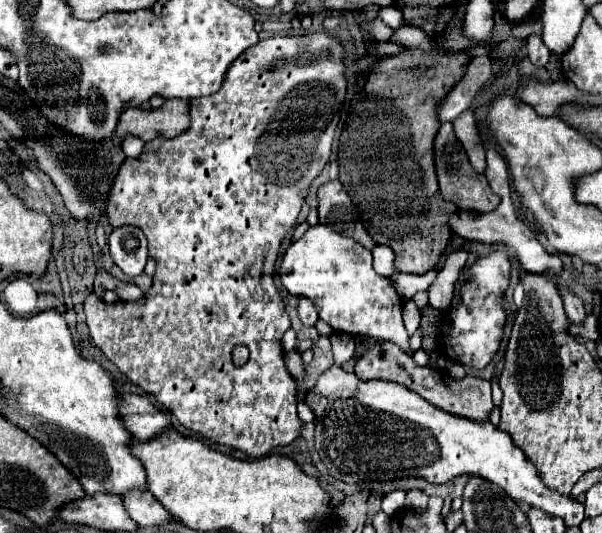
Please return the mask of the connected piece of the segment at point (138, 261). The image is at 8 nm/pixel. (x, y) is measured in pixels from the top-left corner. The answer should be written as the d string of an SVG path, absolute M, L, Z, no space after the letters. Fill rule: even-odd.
M119 226L113 228L109 236L109 252L113 262L129 276L137 276L143 272L149 250L145 234L135 226Z

